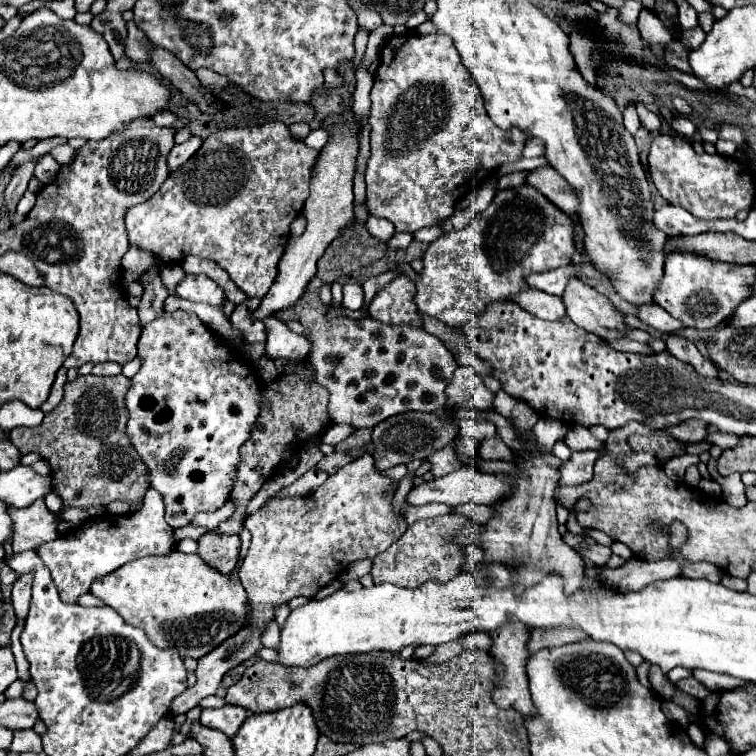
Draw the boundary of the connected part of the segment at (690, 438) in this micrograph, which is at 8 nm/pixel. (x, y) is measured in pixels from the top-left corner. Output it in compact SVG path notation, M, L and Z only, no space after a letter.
M690 419L690 421L684 421L680 425L666 427L664 431L682 443L698 443L706 437L706 423L700 423L698 419Z

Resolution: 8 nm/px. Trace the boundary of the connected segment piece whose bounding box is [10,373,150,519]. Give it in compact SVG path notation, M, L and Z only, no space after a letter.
M78 375L66 383L64 399L38 427L16 427L10 431L10 441L22 455L38 453L50 463L52 493L62 499L60 519L70 507L106 507L118 499L142 503L150 487L150 471L126 435L128 389L130 379L124 375Z

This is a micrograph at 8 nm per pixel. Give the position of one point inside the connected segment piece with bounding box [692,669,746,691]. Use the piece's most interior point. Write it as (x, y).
(713, 681)

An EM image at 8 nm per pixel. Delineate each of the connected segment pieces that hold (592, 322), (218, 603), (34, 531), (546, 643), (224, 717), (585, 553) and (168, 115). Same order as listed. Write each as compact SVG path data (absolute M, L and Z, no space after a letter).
M572 279L572 283L568 283L562 301L566 305L566 315L578 327L592 331L602 339L616 341L622 339L624 333L630 333L624 323L624 313L582 279Z
M178 549L170 551L168 555L144 557L126 563L124 567L100 579L94 579L90 593L100 601L104 601L106 605L114 607L128 625L142 629L154 647L160 649L174 647L180 653L180 657L192 659L204 657L224 639L234 635L240 623L244 623L244 587L240 587L240 583L234 581L230 575L222 575L216 569L208 567L198 555L186 555L180 553Z
M36 499L32 505L24 509L8 507L8 515L14 527L14 537L12 537L14 553L36 549L38 545L58 537L56 517L46 509L44 499Z
M532 631L528 639L528 653L534 655L544 647L558 647L564 643L574 643L584 639L582 631Z
M224 705L220 709L204 709L200 715L200 723L208 729L222 731L226 737L232 739L240 725L244 723L248 711L238 705Z
M590 543L588 547L580 547L580 549L578 549L578 555L580 555L580 557L586 557L586 559L590 559L592 563L596 563L596 565L600 565L600 567L606 565L610 553L612 553L610 547L600 545L600 543Z
M160 111L160 113L152 115L152 121L158 123L158 125L172 125L178 119L180 119L180 115L174 113L174 111Z

